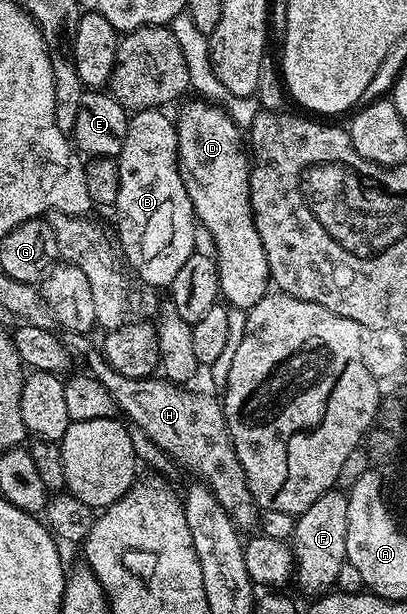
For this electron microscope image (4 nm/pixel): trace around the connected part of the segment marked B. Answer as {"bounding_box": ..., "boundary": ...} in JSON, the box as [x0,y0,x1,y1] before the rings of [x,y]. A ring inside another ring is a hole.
{"bounding_box":[115,109,199,289],"boundary":[[[161,109],[136,112],[129,120],[121,153],[116,156],[119,169],[119,193],[115,204],[116,242],[119,244],[120,254],[126,264],[129,262],[137,270],[137,275],[143,282],[161,289],[168,288],[175,273],[179,273],[181,266],[187,262],[187,257],[193,255],[198,246],[197,231],[199,235],[199,224],[193,213],[191,197],[187,197],[187,189],[183,185],[183,177],[177,164],[177,124],[172,118],[168,119],[165,113]]]}

